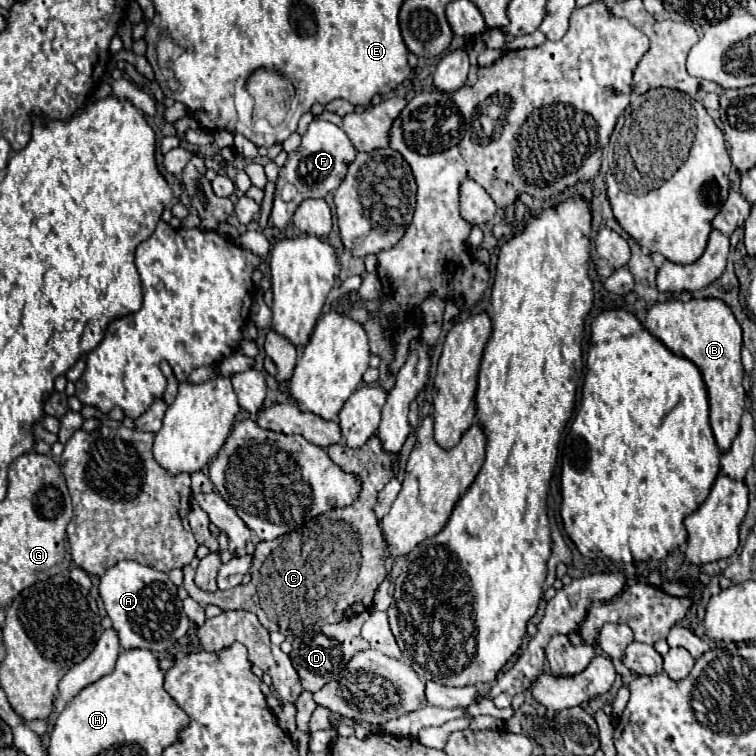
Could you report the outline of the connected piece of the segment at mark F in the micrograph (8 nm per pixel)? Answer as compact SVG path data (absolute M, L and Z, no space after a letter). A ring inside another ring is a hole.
M312 121L308 125L306 135L302 137L300 147L294 153L288 153L288 161L280 167L276 179L276 193L274 193L274 207L270 213L270 223L274 229L286 229L292 221L294 211L298 205L312 197L326 197L334 191L342 179L346 177L348 165L354 161L356 149L348 135L334 123L328 121Z

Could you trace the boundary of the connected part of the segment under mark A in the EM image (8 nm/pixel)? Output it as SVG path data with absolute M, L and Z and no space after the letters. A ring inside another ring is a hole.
M118 561L100 577L98 591L122 649L150 649L162 653L188 633L190 619L182 609L178 589L162 571L136 561Z

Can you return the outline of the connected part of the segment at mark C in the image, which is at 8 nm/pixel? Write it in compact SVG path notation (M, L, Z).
M372 435L368 439L368 443L364 447L358 447L358 449L350 449L344 443L334 443L334 445L328 445L326 451L336 465L342 465L342 469L356 471L360 475L362 493L356 499L356 503L350 507L344 507L344 509L332 509L330 513L322 513L314 521L308 521L308 523L314 523L314 529L310 529L308 533L294 531L294 533L286 533L282 537L276 537L274 541L260 541L256 545L256 551L254 551L254 559L252 559L252 567L250 567L252 579L248 585L236 585L234 589L217 590L214 593L194 587L194 589L188 589L188 595L192 599L196 599L202 607L214 604L220 607L222 611L230 611L230 609L252 611L258 615L260 623L268 631L270 631L272 613L274 613L276 623L278 623L278 631L286 637L298 637L298 633L316 629L318 625L344 621L348 617L354 617L354 615L370 609L370 605L374 601L374 593L386 577L386 571L384 571L384 537L382 537L382 529L378 527L378 521L374 515L374 505L376 505L376 497L378 497L380 489L394 477L396 455L386 453L382 449L382 441L378 439L378 435Z

